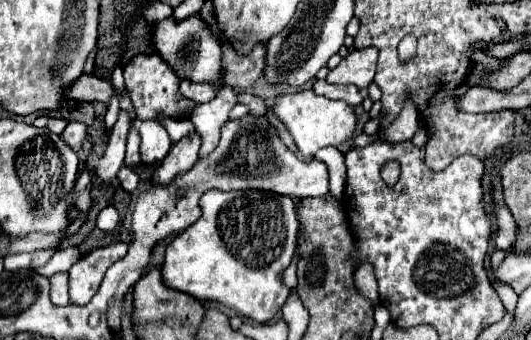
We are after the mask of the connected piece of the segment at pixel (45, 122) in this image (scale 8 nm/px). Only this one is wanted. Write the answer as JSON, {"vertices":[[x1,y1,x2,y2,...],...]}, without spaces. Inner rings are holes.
{"vertices":[[47,116,37,118,33,124,39,126,39,128,47,128,47,130,51,130,51,132,55,132,55,134,61,134,63,128,67,126,67,122,65,122,63,118,47,118]]}

